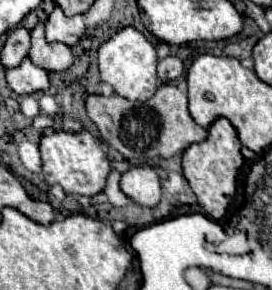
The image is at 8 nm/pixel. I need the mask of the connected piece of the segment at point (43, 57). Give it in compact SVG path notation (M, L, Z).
M40 22L32 32L32 48L28 58L34 66L44 68L48 72L60 72L72 66L70 46L66 44L48 44L44 40L44 22Z

